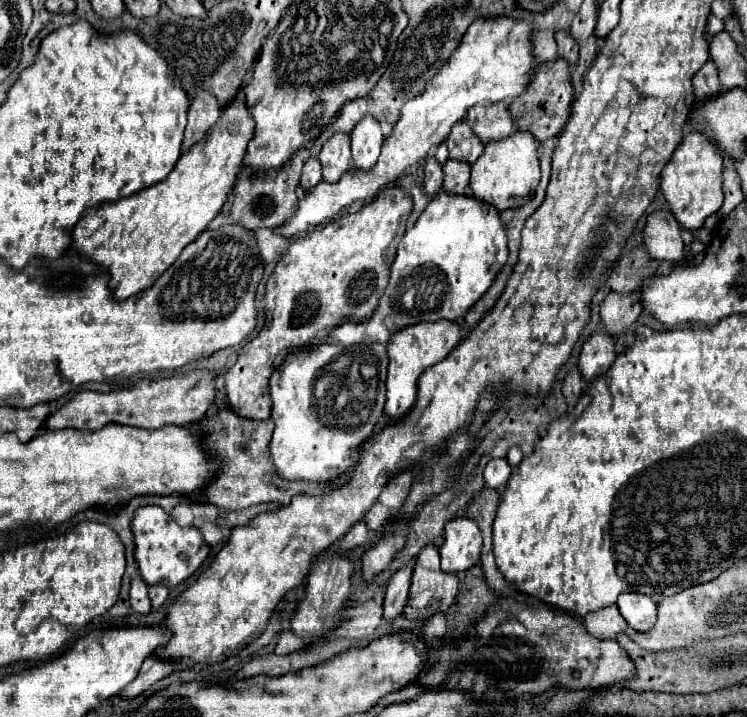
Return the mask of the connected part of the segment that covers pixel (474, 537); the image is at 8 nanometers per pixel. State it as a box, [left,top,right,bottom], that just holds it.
[440,516,482,574]

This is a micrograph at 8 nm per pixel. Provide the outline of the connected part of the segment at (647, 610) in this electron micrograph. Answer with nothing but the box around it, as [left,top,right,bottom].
[618,592,656,632]

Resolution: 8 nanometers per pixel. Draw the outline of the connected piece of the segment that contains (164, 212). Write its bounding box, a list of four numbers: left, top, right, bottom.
[70,94,254,300]

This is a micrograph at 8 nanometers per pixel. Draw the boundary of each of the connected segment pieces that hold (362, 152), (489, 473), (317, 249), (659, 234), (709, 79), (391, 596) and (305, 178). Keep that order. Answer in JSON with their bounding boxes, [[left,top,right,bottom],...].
[[350,114,384,172],[484,458,512,488],[224,186,412,420],[642,210,682,262],[694,60,724,102],[384,558,414,620],[300,158,322,192]]

